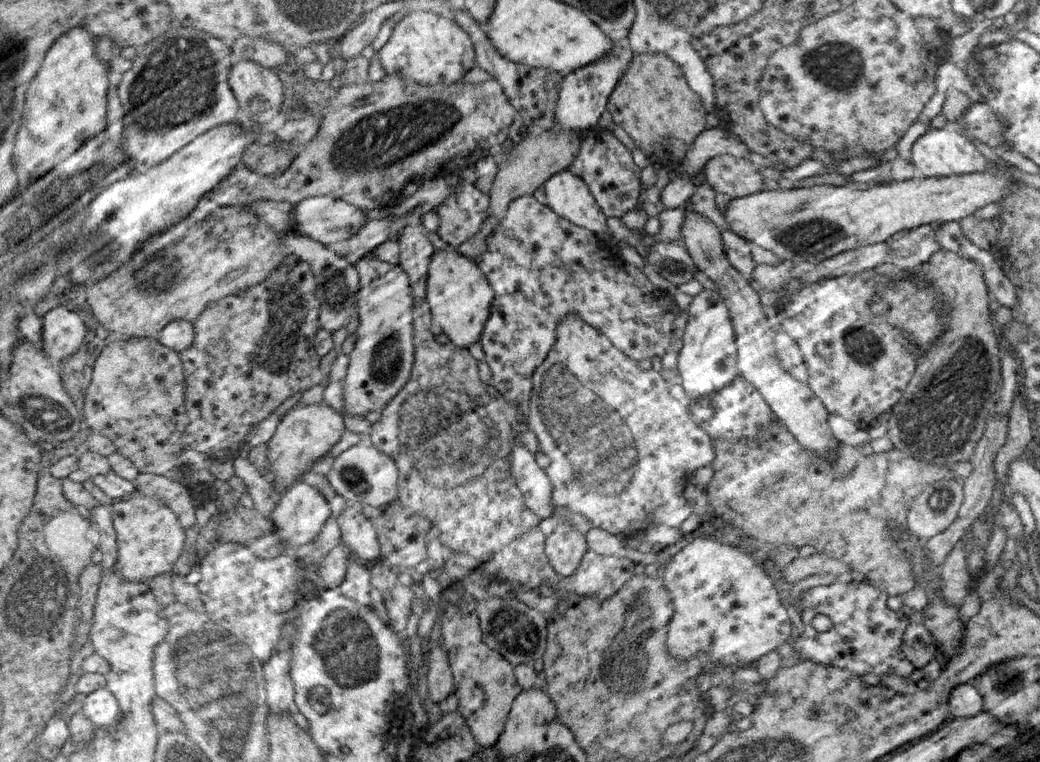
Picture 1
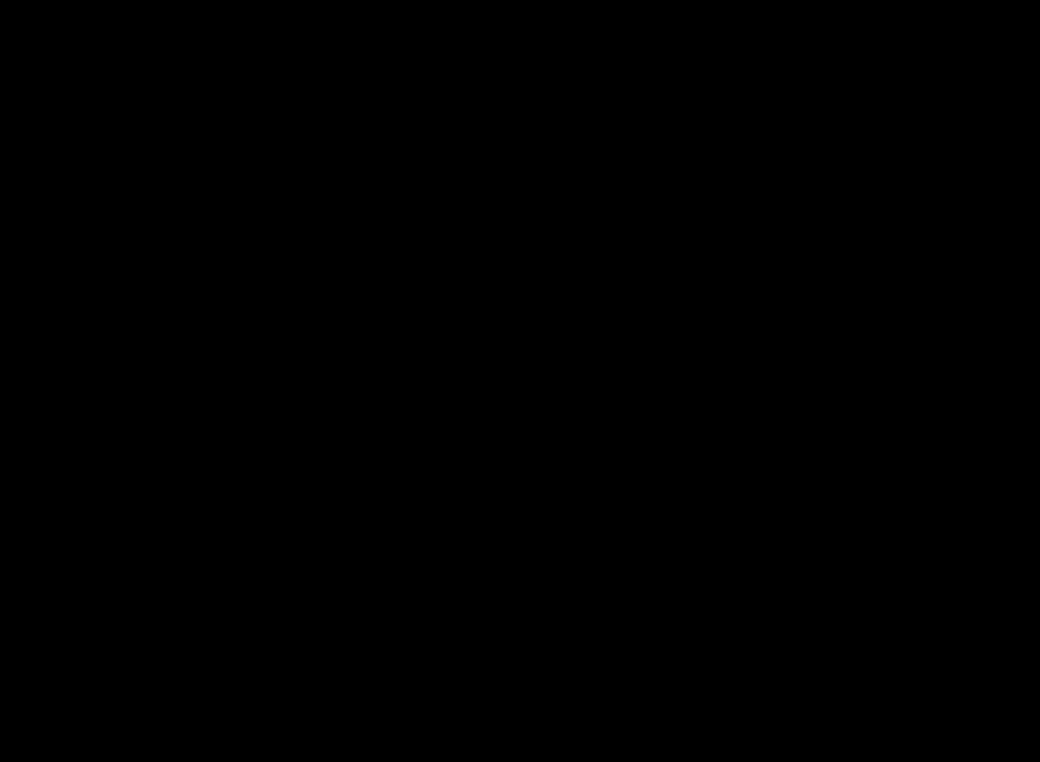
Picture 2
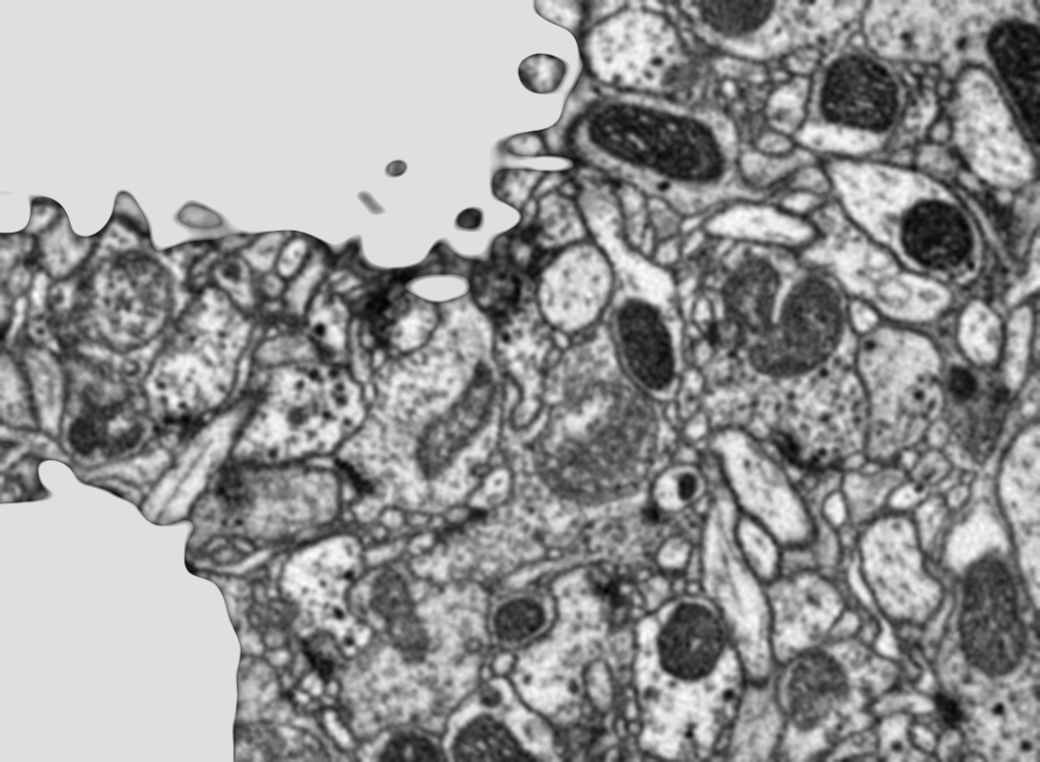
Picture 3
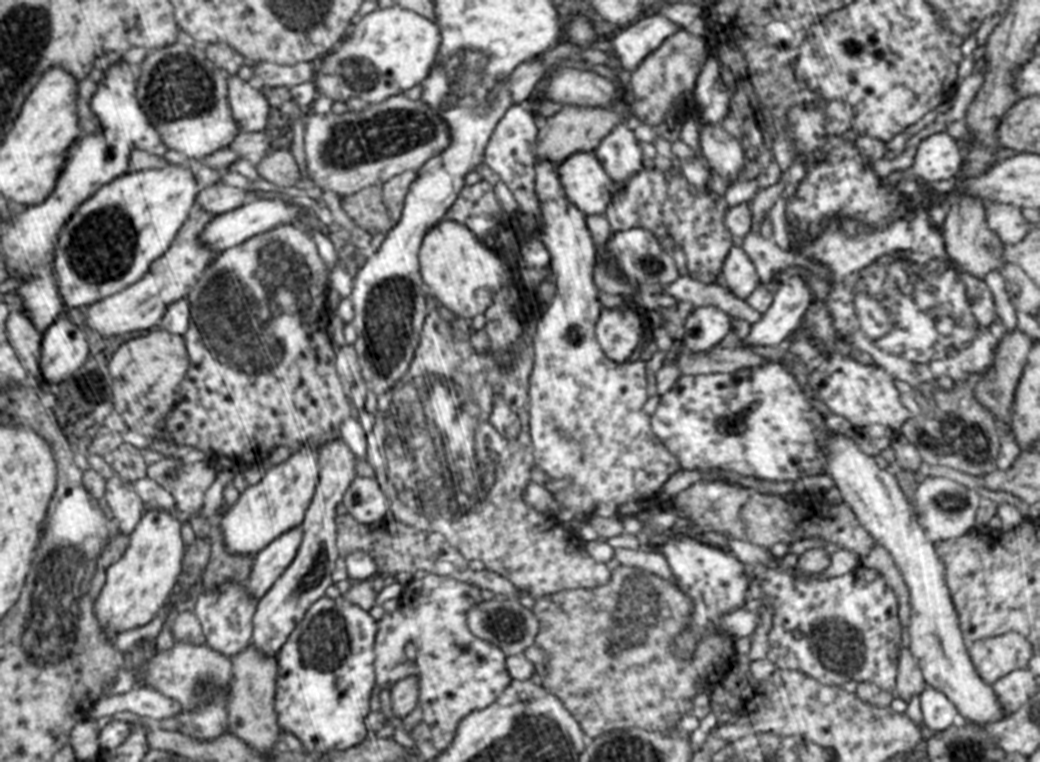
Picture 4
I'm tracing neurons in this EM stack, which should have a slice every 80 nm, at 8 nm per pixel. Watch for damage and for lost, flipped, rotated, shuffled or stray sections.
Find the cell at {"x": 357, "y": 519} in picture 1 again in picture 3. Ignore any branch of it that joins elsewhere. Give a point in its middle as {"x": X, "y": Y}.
{"x": 672, "y": 556}

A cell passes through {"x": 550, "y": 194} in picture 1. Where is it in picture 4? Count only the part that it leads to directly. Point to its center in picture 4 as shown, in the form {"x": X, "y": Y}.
{"x": 585, "y": 179}

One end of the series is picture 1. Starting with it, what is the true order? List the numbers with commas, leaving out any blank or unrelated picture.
1, 3, 4

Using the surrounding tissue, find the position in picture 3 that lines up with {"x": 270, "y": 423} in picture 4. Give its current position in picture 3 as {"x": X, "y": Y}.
{"x": 779, "y": 424}

